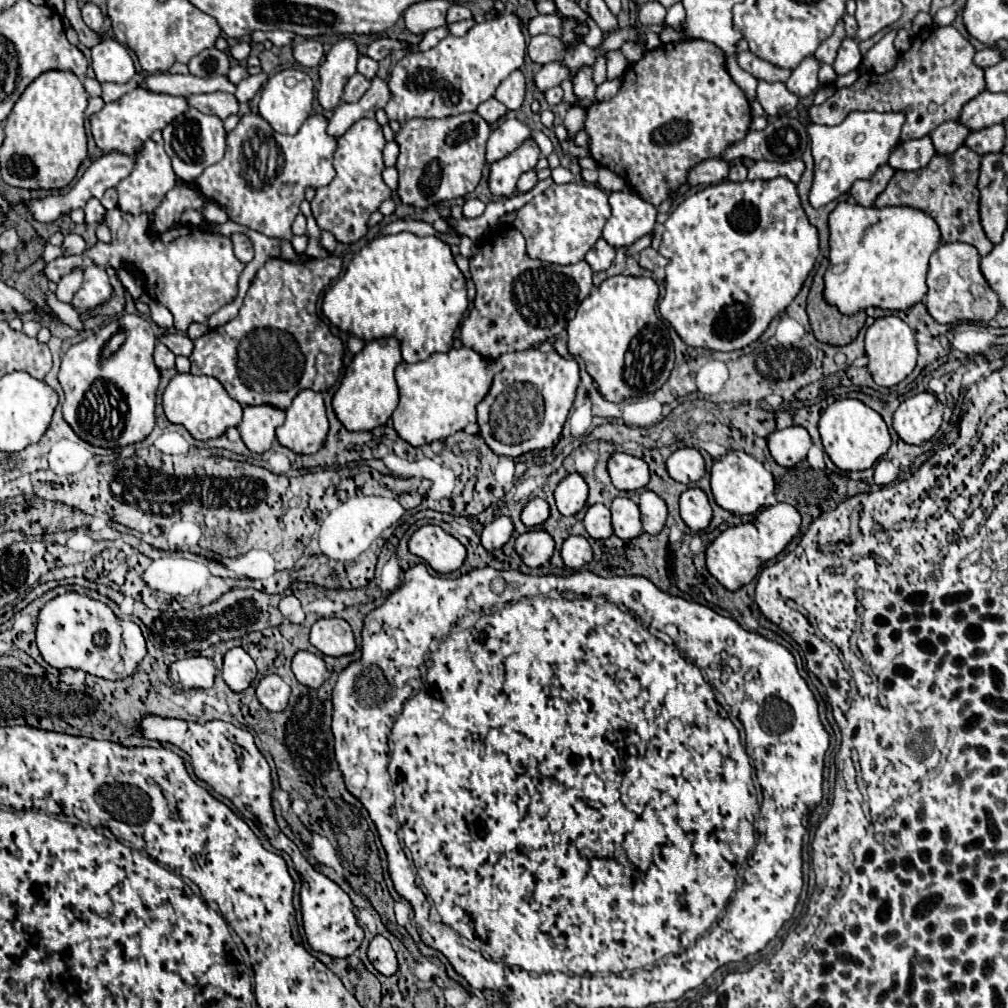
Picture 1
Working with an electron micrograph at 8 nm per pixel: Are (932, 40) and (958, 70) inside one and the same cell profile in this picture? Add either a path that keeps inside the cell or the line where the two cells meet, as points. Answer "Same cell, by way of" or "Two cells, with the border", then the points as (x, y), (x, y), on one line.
Same cell, by way of (944, 55)

